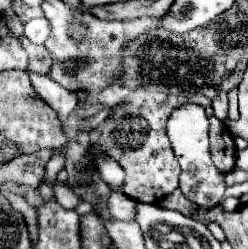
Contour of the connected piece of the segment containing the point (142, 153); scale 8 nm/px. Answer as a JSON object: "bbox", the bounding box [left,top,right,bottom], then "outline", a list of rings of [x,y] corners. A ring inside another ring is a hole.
{"bbox":[67,90,189,204],"outline":[[[135,90],[127,96],[123,104],[119,104],[113,114],[101,122],[91,132],[89,154],[79,160],[79,174],[75,180],[67,180],[71,184],[93,184],[93,170],[97,170],[97,152],[103,152],[107,158],[115,160],[125,170],[125,180],[121,192],[137,202],[157,204],[165,194],[171,194],[179,184],[179,162],[173,154],[171,142],[167,140],[167,118],[169,114],[189,102],[183,96],[171,96],[163,92]]]}

